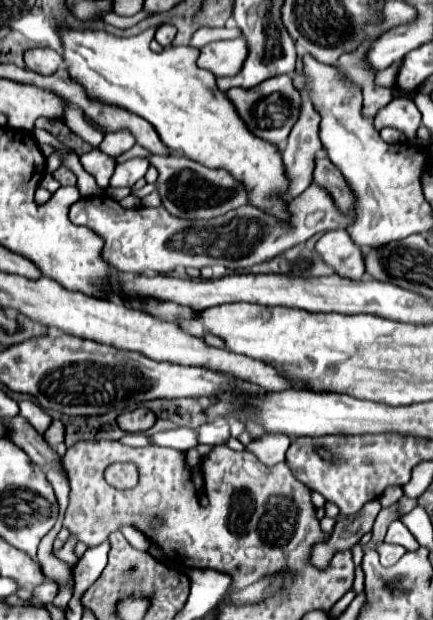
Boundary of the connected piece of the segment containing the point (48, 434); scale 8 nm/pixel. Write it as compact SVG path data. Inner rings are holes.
M54 420L52 426L44 432L44 438L50 446L56 446L56 444L64 442L64 424L62 424L62 420Z

